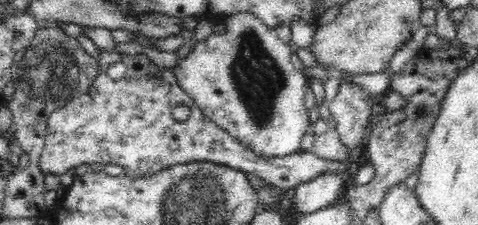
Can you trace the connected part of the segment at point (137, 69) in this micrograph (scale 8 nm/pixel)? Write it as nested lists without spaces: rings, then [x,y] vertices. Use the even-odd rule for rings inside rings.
[[[116,50],[100,54],[99,74],[88,92],[49,114],[40,157],[40,168],[45,175],[64,174],[81,164],[118,164],[128,176],[142,178],[174,164],[208,161],[251,172],[270,185],[291,191],[324,172],[331,170],[342,175],[348,170],[345,163],[320,158],[312,151],[274,158],[260,156],[208,119],[179,86],[171,68],[154,64],[144,54],[129,56]],[[115,62],[124,63],[124,76],[118,80],[108,76],[108,68]],[[180,104],[191,109],[185,122],[177,122],[172,116],[172,110]]]

